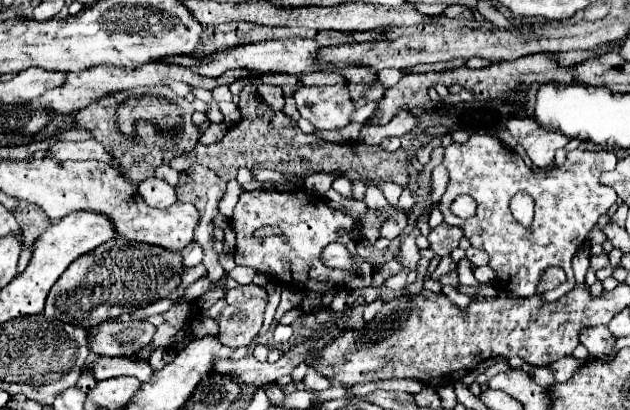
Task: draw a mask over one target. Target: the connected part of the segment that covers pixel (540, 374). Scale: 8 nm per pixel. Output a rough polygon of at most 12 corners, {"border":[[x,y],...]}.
{"border":[[530,367],[522,369],[534,373],[534,381],[548,389],[554,385],[554,375],[548,367]]}

